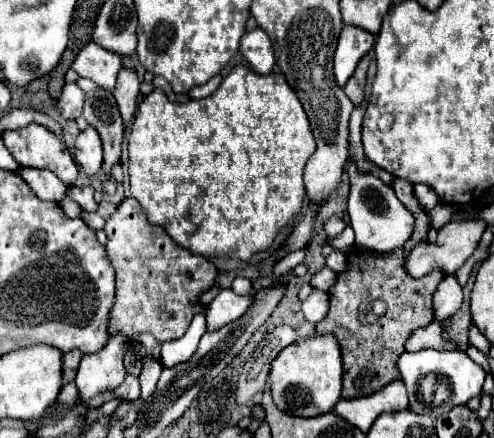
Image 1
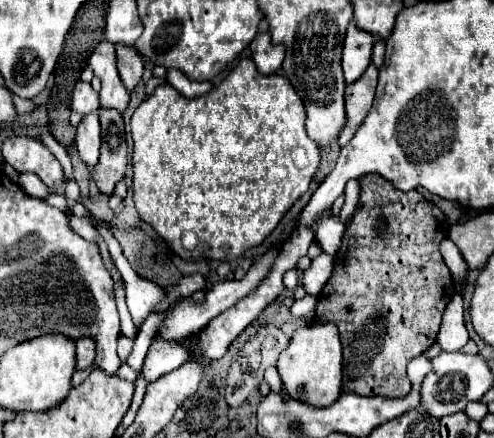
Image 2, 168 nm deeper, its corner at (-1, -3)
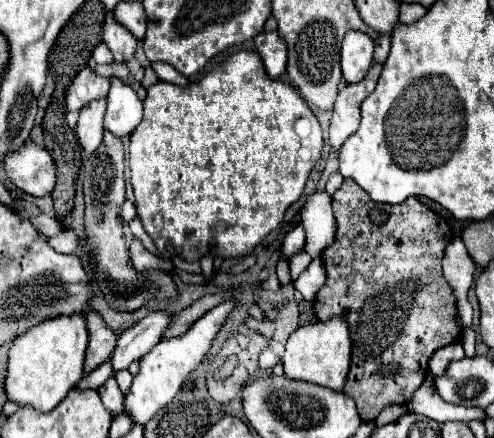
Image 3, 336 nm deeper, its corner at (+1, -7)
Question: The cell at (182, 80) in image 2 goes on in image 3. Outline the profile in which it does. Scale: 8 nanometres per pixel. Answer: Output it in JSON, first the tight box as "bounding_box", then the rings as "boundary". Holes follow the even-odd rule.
{"bounding_box":[153,64,189,86],"boundary":[[[153,64],[153,70],[157,72],[159,80],[165,80],[165,82],[171,82],[171,84],[177,84],[177,86],[187,86],[189,80],[185,76],[181,76],[175,68],[167,66],[167,64]]]}

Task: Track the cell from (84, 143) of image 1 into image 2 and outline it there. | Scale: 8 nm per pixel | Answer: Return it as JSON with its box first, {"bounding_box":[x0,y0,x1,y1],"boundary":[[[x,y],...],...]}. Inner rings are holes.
{"bounding_box":[75,112,101,168],"boundary":[[[91,112],[83,116],[81,124],[77,126],[75,146],[79,152],[79,158],[93,168],[99,160],[99,146],[101,146],[101,126],[99,126],[99,114]]]}

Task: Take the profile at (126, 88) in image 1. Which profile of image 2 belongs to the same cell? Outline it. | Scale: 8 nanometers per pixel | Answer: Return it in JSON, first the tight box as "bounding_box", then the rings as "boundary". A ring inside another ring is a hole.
{"bounding_box":[115,46,143,90],"boundary":[[[115,46],[117,68],[123,84],[133,90],[143,74],[143,58],[135,52],[135,46]]]}

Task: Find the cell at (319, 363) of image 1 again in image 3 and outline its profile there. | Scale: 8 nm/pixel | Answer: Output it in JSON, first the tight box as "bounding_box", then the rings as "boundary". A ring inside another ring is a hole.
{"bounding_box":[281,320,351,392],"boundary":[[[329,320],[297,328],[285,344],[285,354],[281,362],[287,378],[317,384],[339,392],[343,390],[345,376],[349,372],[349,356],[351,356],[351,344],[347,324],[343,320]]]}

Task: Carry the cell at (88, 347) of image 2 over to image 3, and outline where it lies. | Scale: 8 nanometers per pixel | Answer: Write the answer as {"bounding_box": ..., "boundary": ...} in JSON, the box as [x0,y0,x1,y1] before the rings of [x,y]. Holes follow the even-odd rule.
{"bounding_box":[85,312,115,374],"boundary":[[[87,312],[85,314],[87,322],[87,334],[89,334],[89,344],[85,352],[85,374],[95,370],[99,364],[107,362],[115,350],[115,332],[103,322],[99,312]]]}

